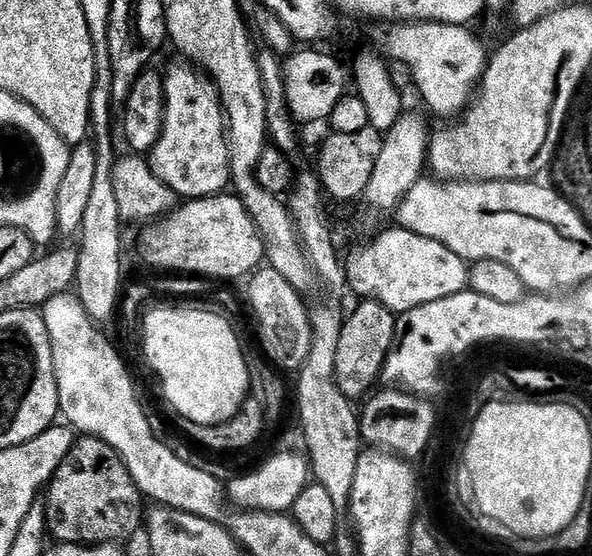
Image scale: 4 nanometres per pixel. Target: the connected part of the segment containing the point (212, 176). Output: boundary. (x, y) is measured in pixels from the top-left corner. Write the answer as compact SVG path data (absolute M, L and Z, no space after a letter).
M183 64L170 66L168 74L162 77L164 119L160 127L160 138L151 149L147 162L156 178L175 191L177 198L215 197L217 193L225 192L230 185L225 114L211 80L191 64Z

